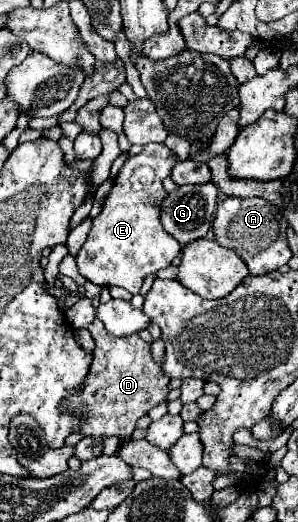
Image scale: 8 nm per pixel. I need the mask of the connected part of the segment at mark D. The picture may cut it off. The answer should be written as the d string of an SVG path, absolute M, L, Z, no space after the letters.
M94 319L94 323L88 325L86 329L90 331L96 343L92 351L92 365L84 383L80 385L80 391L68 395L60 403L60 409L64 413L72 411L76 417L80 417L80 427L76 429L76 433L82 433L84 437L130 437L136 427L136 421L142 415L146 415L154 405L166 399L170 391L170 379L162 373L162 367L152 359L150 345L142 341L138 335L108 335L108 331L98 319Z

